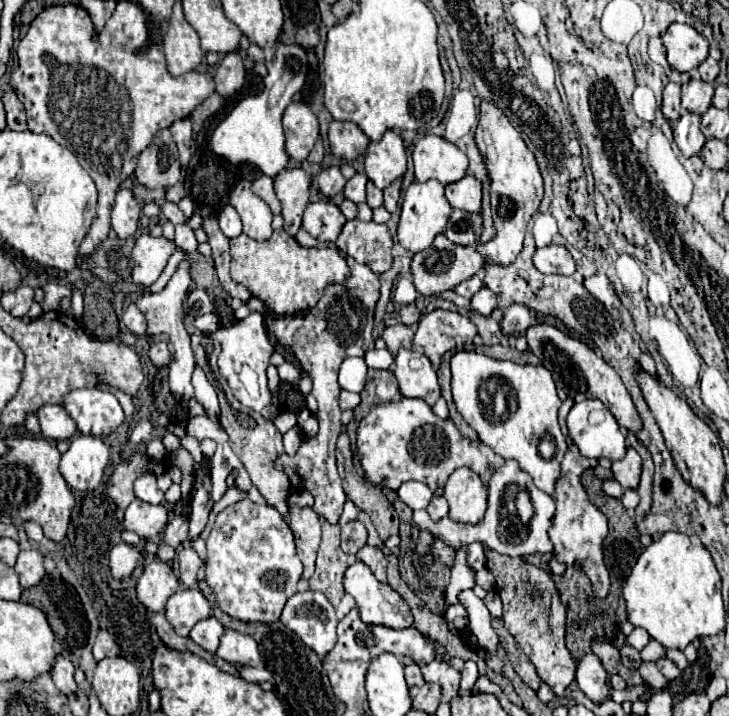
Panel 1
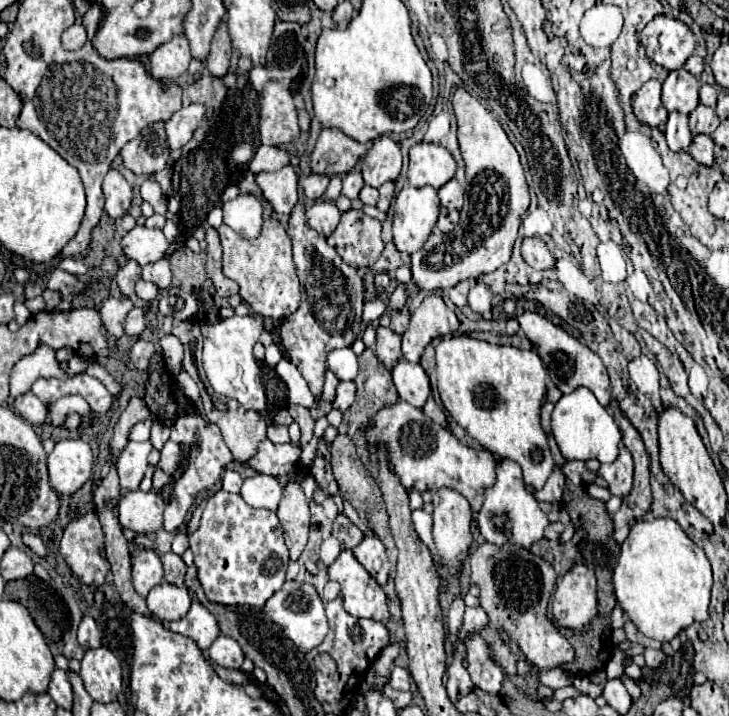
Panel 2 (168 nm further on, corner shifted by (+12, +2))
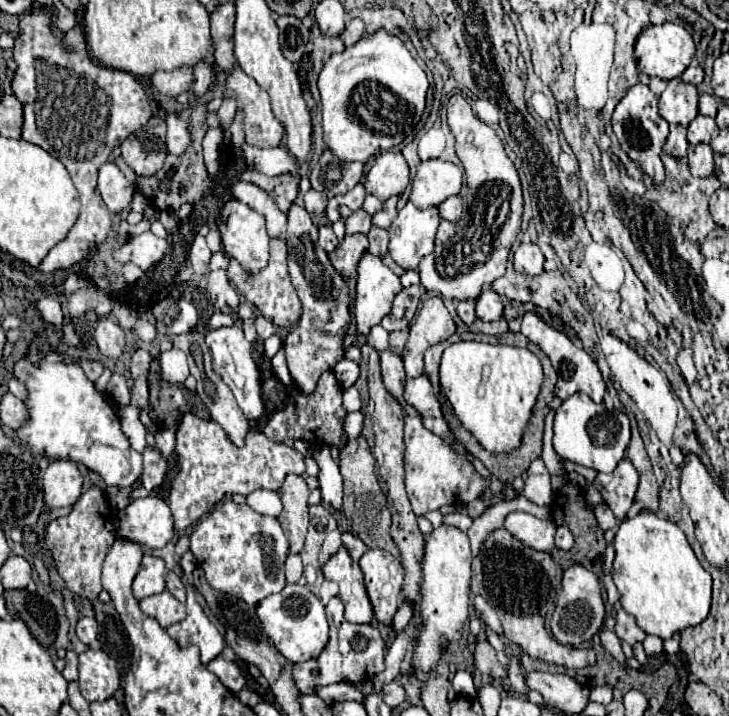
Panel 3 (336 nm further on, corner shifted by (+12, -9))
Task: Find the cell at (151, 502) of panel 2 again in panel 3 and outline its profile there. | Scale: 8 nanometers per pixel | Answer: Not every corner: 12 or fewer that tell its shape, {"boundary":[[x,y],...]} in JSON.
{"boundary":[[152,495],[118,513],[118,531],[162,549],[174,537],[168,503]]}

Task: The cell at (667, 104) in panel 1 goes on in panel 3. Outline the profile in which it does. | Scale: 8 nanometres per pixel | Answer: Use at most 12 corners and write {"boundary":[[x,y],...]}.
{"boundary":[[636,83],[612,113],[622,151],[654,183],[668,123]]}

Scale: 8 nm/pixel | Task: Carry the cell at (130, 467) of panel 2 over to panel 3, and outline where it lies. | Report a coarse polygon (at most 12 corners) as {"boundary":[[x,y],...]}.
{"boundary":[[52,347],[14,363],[32,453],[132,487],[142,455],[112,399]]}

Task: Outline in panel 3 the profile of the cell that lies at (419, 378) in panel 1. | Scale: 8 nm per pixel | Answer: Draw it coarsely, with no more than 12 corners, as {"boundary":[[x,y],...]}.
{"boundary":[[426,375],[406,381],[406,401],[420,415],[442,417]]}

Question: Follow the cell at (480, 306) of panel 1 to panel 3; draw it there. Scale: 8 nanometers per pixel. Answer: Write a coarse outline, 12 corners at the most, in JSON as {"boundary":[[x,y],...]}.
{"boundary":[[484,285],[476,301],[478,319],[496,321],[504,305],[500,295]]}

